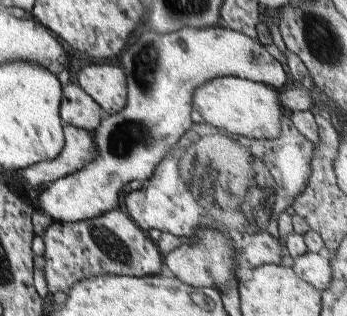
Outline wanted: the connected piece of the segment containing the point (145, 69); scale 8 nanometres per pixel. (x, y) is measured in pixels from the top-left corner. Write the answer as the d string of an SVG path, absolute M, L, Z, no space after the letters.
M213 25L205 28L197 27L183 27L178 31L173 31L165 34L155 34L155 32L141 32L139 40L131 46L127 46L127 50L121 55L121 68L126 74L127 81L127 90L128 97L126 100L125 108L122 108L121 112L118 112L114 115L104 114L99 128L93 132L93 138L98 150L98 157L86 165L85 168L82 168L80 171L75 171L69 176L60 178L51 184L46 185L39 191L39 206L42 208L42 213L49 214L53 221L62 222L62 223L76 223L81 222L87 219L92 219L93 217L99 216L104 212L109 212L119 206L121 202L121 190L131 180L138 180L143 182L148 178L152 177L152 174L155 172L157 165L166 157L166 155L171 152L172 148L182 139L182 136L191 128L191 125L194 123L191 121L191 111L192 98L197 87L213 80L217 77L233 77L240 76L242 79L249 79L258 83L263 83L269 85L270 87L281 88L285 82L287 82L287 67L279 63L267 50L265 45L262 45L259 41L251 40L246 34L231 30L223 25Z

